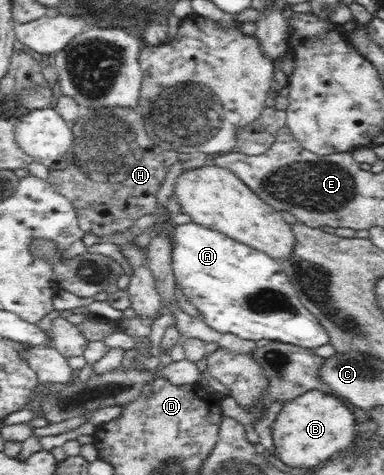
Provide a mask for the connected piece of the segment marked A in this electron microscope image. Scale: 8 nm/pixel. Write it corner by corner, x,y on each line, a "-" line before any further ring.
193,221
174,226
170,236
172,242
171,269
176,284
185,298
198,310
204,323
221,333
236,334
243,340
265,340
293,344
306,349
319,348
330,342
327,331
307,310
295,292
294,286
282,270
279,262
255,248
241,244
221,232
215,232

